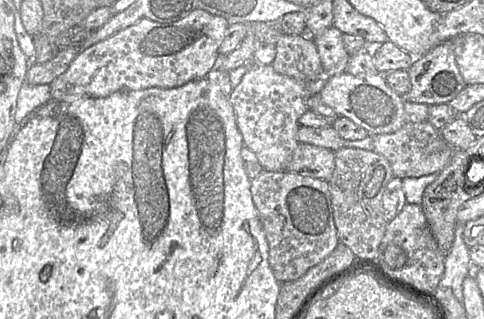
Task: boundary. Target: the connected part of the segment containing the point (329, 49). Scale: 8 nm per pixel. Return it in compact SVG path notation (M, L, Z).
M331 26L313 38L325 77L346 72L350 55L343 44L343 33Z

